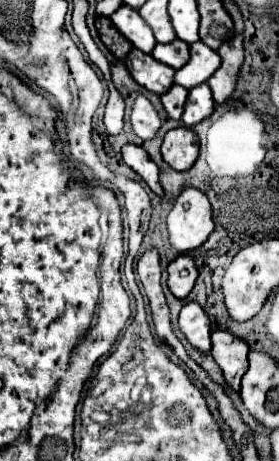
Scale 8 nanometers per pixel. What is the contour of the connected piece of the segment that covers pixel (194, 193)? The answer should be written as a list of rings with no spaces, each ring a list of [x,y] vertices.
[[[184,188],[168,214],[170,244],[184,254],[202,246],[212,230],[214,222],[208,196],[198,188]]]

